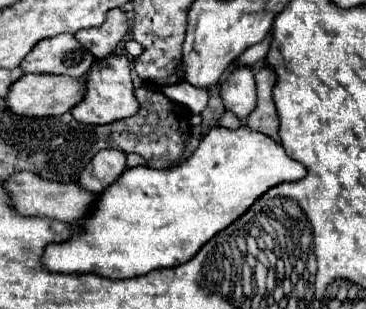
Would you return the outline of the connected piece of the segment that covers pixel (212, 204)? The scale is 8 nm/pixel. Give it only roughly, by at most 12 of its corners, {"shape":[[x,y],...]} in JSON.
{"shape":[[247,126],[179,166],[127,168],[57,274],[133,278],[191,260],[307,170]]}

